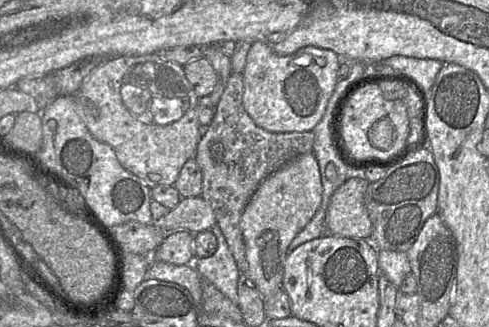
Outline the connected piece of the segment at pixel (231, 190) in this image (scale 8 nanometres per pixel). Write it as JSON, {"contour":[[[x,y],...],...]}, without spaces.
{"contour":[[[232,72],[215,108],[213,119],[203,128],[195,159],[202,175],[201,196],[210,203],[229,249],[241,273],[247,273],[245,243],[240,226],[242,212],[260,183],[273,172],[294,158],[312,153],[312,131],[272,133],[257,126],[243,106],[243,75]]]}

